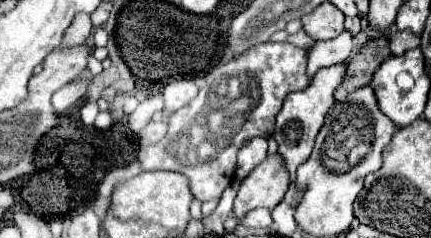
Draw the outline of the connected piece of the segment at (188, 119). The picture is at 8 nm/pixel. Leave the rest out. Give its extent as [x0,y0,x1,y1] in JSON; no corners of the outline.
[138,41,310,201]

